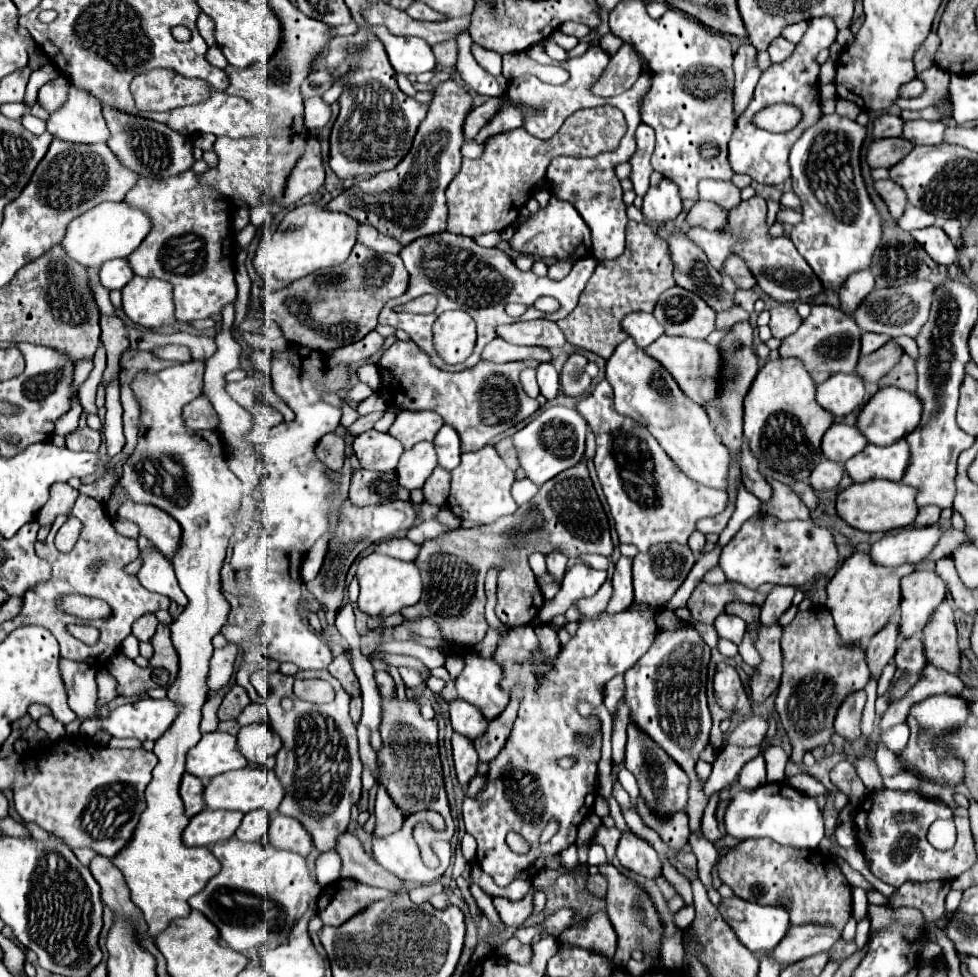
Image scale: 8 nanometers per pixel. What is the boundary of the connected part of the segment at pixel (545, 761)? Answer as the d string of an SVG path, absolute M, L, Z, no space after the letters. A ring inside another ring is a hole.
M633 605L617 615L601 613L595 619L581 621L577 635L567 647L561 647L555 659L531 659L531 651L539 647L531 625L509 629L507 639L499 641L493 657L505 669L503 689L511 691L513 685L521 681L521 685L525 685L525 697L511 737L503 751L489 763L485 791L477 799L465 797L463 801L467 833L477 841L477 863L499 887L509 885L523 871L527 871L527 877L537 875L545 867L545 859L559 855L575 841L581 821L593 811L595 773L601 757L599 717L591 715L583 719L577 713L575 703L581 699L595 705L603 703L601 685L617 673L631 669L651 647L657 631L653 609L647 605ZM579 733L597 733L595 745L591 749L581 747L577 743ZM561 757L575 757L581 763L581 769L559 769L557 759ZM551 819L559 823L559 829L549 843L541 843L539 837ZM509 831L519 831L531 843L527 855L517 855L509 849L505 843Z

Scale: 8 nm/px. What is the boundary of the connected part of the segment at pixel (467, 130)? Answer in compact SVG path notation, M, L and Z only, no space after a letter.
M489 99L485 101L483 105L479 107L473 107L467 117L465 117L465 123L463 123L463 135L465 135L465 141L471 141L479 129L489 121L489 117L493 117L493 113L501 107L501 101L499 99Z

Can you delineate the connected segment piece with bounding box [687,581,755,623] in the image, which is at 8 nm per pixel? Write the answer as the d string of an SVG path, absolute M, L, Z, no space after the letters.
M725 581L721 585L707 585L699 583L687 603L693 619L699 619L703 623L713 623L719 613L725 611L725 605L731 601L743 601L753 603L755 591L749 587L743 587L733 581Z

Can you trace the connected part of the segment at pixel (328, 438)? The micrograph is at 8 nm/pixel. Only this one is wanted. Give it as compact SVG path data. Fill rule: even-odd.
M327 433L315 447L319 461L323 461L327 469L333 473L339 473L343 467L343 459L345 459L343 451L345 451L345 443L335 433Z

